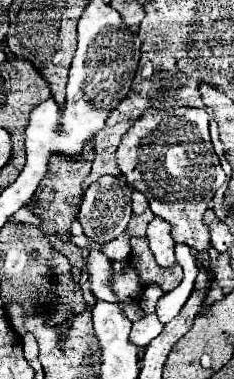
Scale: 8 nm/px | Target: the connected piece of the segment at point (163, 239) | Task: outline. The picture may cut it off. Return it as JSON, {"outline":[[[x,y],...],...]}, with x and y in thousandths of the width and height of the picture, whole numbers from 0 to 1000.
{"outline":[[[662,573],[628,599],[628,631],[645,662],[688,704],[731,704],[748,694],[748,636],[731,625],[731,594]]]}

